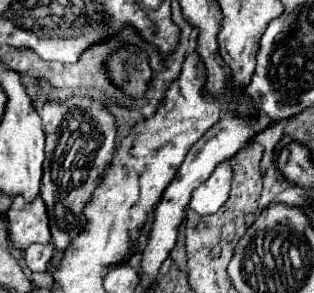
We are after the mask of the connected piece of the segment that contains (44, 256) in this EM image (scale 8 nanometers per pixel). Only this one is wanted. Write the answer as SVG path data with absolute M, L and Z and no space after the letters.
M29 244L25 248L25 262L33 272L43 272L47 268L47 262L51 260L53 244Z

